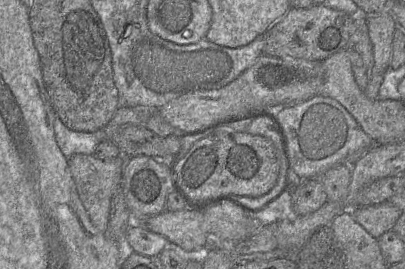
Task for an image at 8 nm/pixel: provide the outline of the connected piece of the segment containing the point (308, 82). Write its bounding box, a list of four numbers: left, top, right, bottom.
[158,54,323,133]

